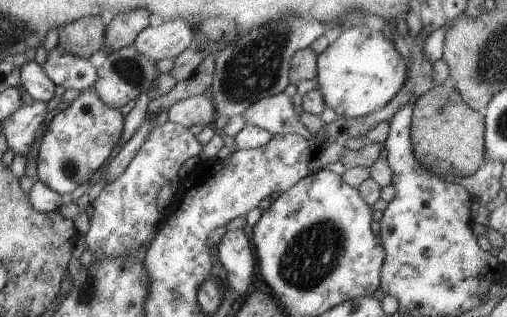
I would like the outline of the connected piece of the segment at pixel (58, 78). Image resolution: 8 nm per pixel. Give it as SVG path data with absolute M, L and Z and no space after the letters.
M50 50L47 61L42 65L44 75L62 89L85 91L93 87L96 79L96 68L86 59Z

